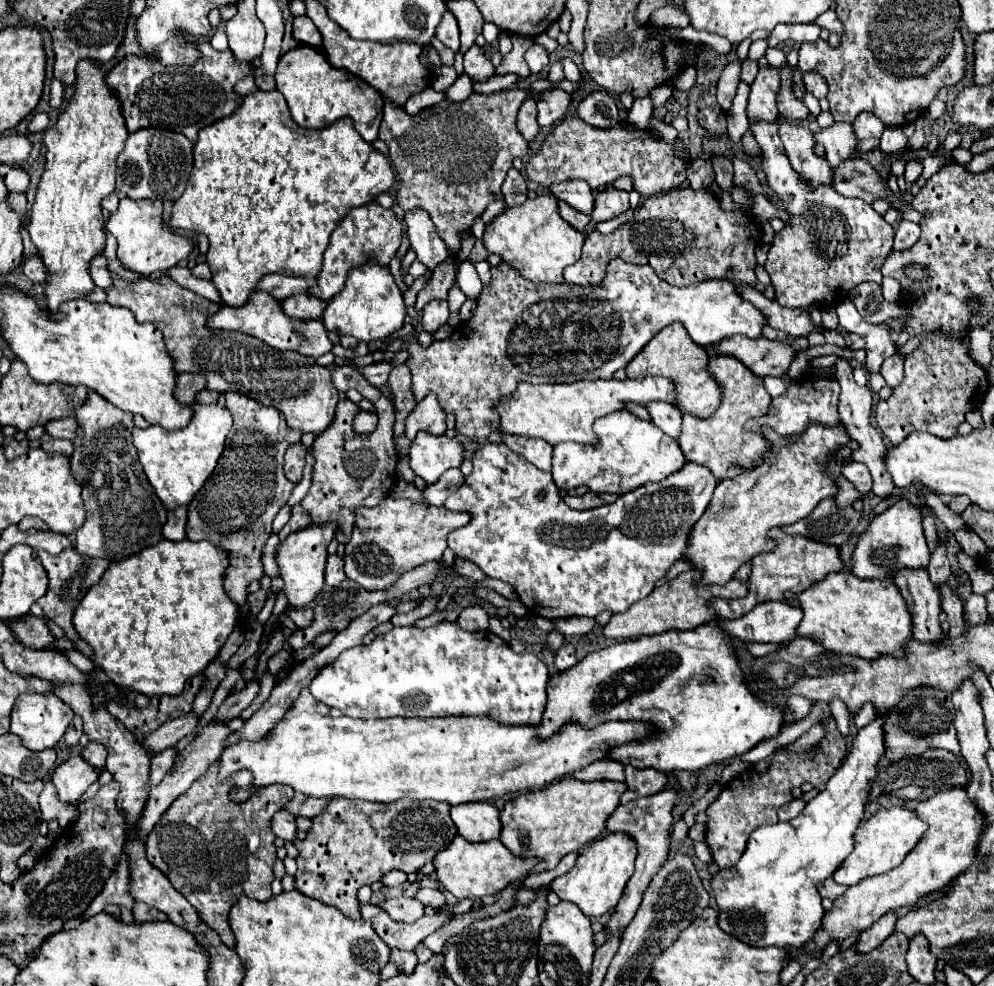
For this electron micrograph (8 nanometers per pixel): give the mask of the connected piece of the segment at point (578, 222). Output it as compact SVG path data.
M559 200L559 214L561 214L561 218L563 220L567 220L575 230L579 230L579 232L583 232L583 228L589 224L589 216L585 216L585 214L581 214L579 210L575 210L575 208L571 208L567 202L563 202L563 200Z

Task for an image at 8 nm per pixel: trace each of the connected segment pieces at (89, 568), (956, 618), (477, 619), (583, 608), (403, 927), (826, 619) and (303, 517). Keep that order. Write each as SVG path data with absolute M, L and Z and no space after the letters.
M39 550L39 562L43 564L43 568L47 572L49 588L47 588L47 594L37 600L37 604L43 608L47 618L51 618L65 632L65 636L69 640L73 640L73 644L77 644L79 636L73 628L73 612L79 606L79 602L83 600L83 596L87 594L87 590L103 576L103 572L109 566L109 560L83 560L83 556L79 556L75 550L67 550L59 556L51 556L51 554Z
M941 584L941 608L947 614L947 622L951 626L949 636L961 636L965 632L963 624L963 600L953 594L953 590L947 584Z
M471 606L471 608L465 608L461 614L459 614L459 620L463 630L483 630L483 628L489 628L489 614L481 608L481 606Z
M489 442L475 452L473 472L445 502L445 508L449 510L471 514L467 526L451 532L449 548L457 556L473 560L489 578L511 584L523 606L535 616L557 620L569 616L595 618L603 610L617 614L645 598L655 582L665 578L669 568L683 556L689 534L709 506L715 486L717 480L709 468L689 462L683 472L675 472L675 476L667 476L667 480L661 480L659 484L635 488L635 492L619 496L615 504L593 510L573 510L559 496L551 472L535 468L501 442Z
M359 902L359 912L363 920L373 922L375 932L389 948L403 948L403 950L413 950L419 942L423 942L429 934L433 934L441 926L449 924L449 920L453 918L451 912L437 910L435 914L419 918L415 924L399 924L391 920L387 912L383 912L379 906L363 902Z
M833 572L819 584L799 594L803 620L797 634L813 636L823 648L875 660L879 656L905 656L905 644L913 638L913 620L893 580L863 580L849 572Z
M298 503L292 507L291 517L279 532L280 541L284 541L291 533L307 527L311 523L309 514Z

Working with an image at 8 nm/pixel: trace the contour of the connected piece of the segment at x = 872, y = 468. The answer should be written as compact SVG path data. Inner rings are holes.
M839 358L835 362L837 366L837 380L841 384L841 396L839 396L839 418L841 422L845 424L849 436L853 440L859 442L859 448L853 452L853 460L855 462L863 462L871 476L873 476L873 488L871 492L879 498L889 498L893 496L895 492L895 484L891 480L891 474L887 472L887 466L885 466L885 444L883 444L883 438L881 434L869 424L869 414L871 414L871 388L869 386L857 386L857 382L853 380L853 368L851 364L845 360L845 358Z

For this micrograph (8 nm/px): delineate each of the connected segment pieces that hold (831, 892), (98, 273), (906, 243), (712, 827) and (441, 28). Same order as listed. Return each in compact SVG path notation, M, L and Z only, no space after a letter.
M825 878L823 882L819 882L819 884L817 884L817 890L819 890L819 894L821 894L823 898L835 900L835 898L839 898L839 896L847 890L847 886L837 884L833 878Z
M98 255L91 261L90 275L95 285L104 290L113 284L107 259L103 255Z
M899 220L899 226L897 226L897 232L895 232L895 246L893 248L895 250L911 248L919 240L919 234L921 234L919 224L909 222L909 220Z
M829 714L821 720L825 726L825 736L809 750L803 752L787 752L779 748L773 754L773 760L765 772L759 772L755 768L743 770L739 776L735 776L731 782L723 786L717 800L705 810L707 812L707 832L705 842L711 850L713 860L721 870L735 868L741 854L745 852L749 834L767 824L777 822L777 810L793 800L791 790L799 788L803 782L811 782L817 790L823 790L827 780L835 774L835 770L841 766L845 754L847 754L847 742L841 736L841 732L835 726L835 718Z
M445 10L439 26L437 26L437 34L435 34L445 46L449 46L453 52L459 50L459 26L457 26L457 20L455 16Z

